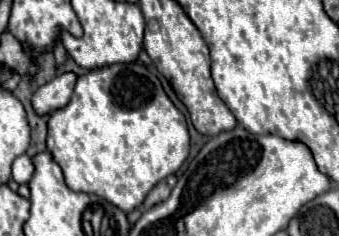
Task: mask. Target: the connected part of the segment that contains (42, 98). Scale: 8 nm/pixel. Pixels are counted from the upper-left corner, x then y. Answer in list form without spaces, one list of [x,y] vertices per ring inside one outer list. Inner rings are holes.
[[[65,72],[65,74],[55,76],[49,84],[41,86],[33,96],[33,108],[37,110],[37,114],[45,114],[45,112],[53,112],[55,108],[63,108],[63,104],[67,104],[67,100],[73,94],[75,82],[77,82],[77,74]]]

